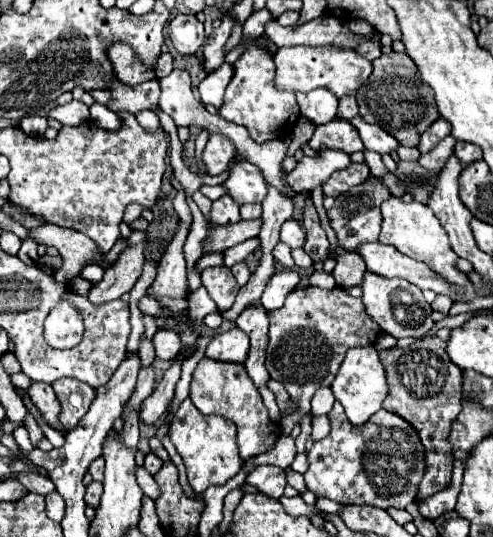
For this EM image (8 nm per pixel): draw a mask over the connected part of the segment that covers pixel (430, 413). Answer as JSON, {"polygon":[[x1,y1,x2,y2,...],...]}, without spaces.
{"polygon":[[431,336,411,346,411,350,391,348,379,352,389,386,389,396,385,398,383,408,407,420,419,432,425,448,427,472,419,484,419,496,415,498,417,502,451,486,453,446,447,442,447,438,451,432,451,424,461,412,461,370,451,362,445,348,445,340]]}

